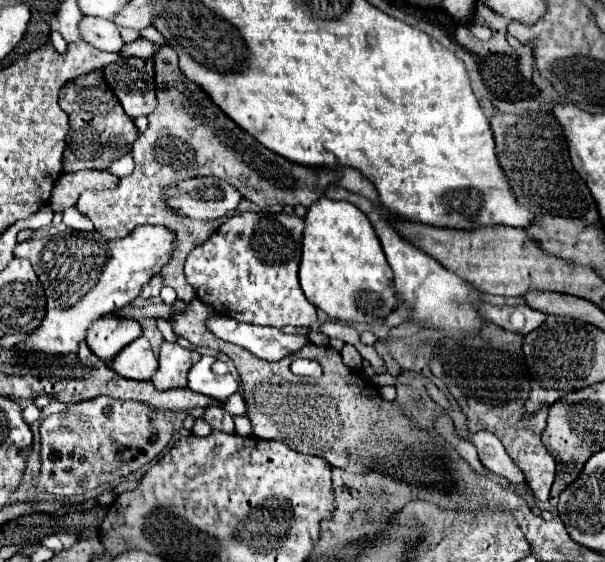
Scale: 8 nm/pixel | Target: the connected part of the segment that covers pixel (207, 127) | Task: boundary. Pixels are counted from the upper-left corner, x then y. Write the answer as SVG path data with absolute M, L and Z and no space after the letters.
M162 45L154 57L154 75L156 75L156 97L158 107L148 115L148 129L138 135L132 155L136 167L132 175L122 177L120 185L110 191L86 191L80 195L76 205L82 215L86 215L98 233L108 239L118 239L130 235L140 225L166 225L176 233L178 245L172 251L170 263L160 271L164 285L176 289L178 299L192 301L196 297L192 285L184 279L184 261L188 253L204 243L218 227L208 221L194 221L172 213L162 197L162 189L180 179L214 175L234 185L244 199L266 209L274 203L278 205L304 205L306 209L324 195L330 185L344 187L352 193L364 195L366 199L378 199L374 185L352 167L306 167L292 163L282 155L260 145L252 135L242 131L230 117L226 117L210 97L194 83L190 83L180 67L176 51L168 45Z

